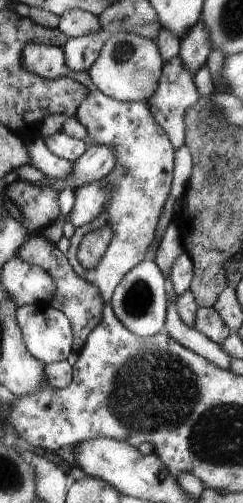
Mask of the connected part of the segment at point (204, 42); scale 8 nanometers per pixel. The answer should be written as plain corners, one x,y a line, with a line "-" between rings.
196,23
196,25
180,39
178,59
180,59
180,63
184,65
184,69
186,69
190,75
196,75
196,71
206,65
208,53
210,53
210,43
208,43
206,29
204,29
202,23

